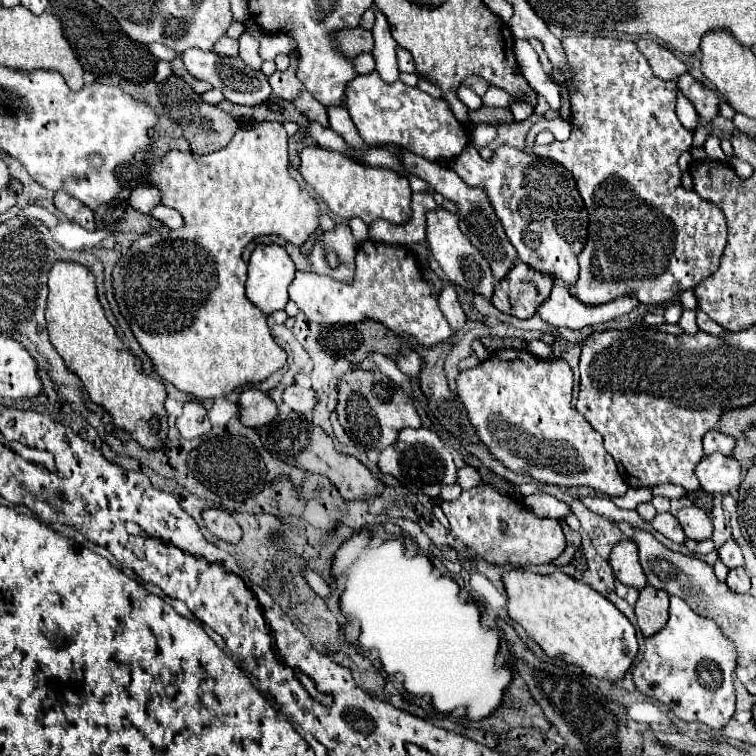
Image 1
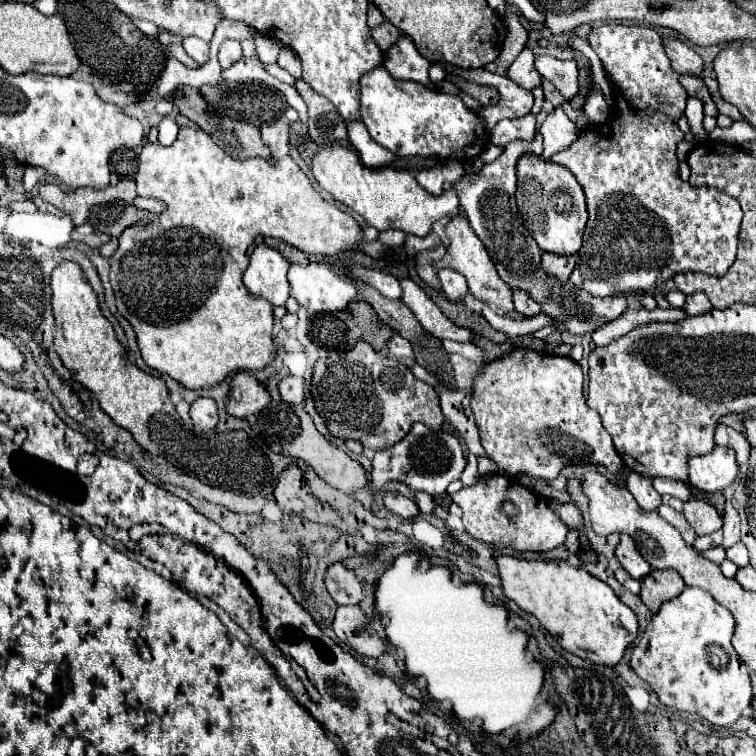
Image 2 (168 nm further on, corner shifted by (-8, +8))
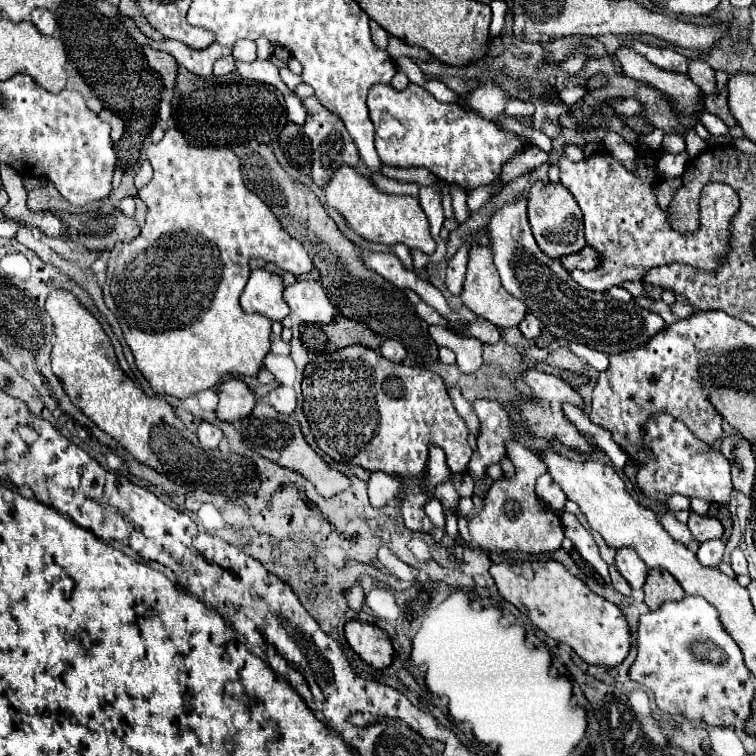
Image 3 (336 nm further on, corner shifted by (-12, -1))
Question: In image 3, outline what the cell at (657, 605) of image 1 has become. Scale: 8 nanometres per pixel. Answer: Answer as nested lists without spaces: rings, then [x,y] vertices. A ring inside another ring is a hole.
[[[648,569],[648,577],[644,583],[644,603],[654,611],[664,601],[680,601],[684,591],[680,583],[664,569]]]

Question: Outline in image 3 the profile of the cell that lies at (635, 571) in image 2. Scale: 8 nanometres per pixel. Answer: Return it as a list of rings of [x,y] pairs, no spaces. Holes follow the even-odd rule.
[[[622,547],[616,551],[616,567],[622,573],[622,577],[628,581],[628,585],[638,591],[642,589],[644,581],[646,581],[646,571],[648,567],[644,565],[644,561],[636,555],[636,551],[632,551],[630,547]]]

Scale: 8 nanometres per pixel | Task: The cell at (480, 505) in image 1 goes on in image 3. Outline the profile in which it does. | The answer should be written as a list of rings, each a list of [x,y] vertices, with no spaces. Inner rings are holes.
[[[506,441],[504,447],[508,453],[508,459],[516,467],[516,473],[512,477],[500,477],[488,489],[484,497],[484,509],[470,519],[472,545],[488,553],[524,551],[524,553],[538,555],[538,553],[560,549],[560,543],[564,539],[560,517],[552,509],[546,509],[534,493],[536,479],[546,473],[542,459],[518,441]]]

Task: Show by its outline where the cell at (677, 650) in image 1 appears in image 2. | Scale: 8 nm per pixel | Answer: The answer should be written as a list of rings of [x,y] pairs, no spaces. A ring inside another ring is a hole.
[[[686,586],[678,598],[664,602],[660,612],[652,618],[644,636],[634,646],[630,668],[652,686],[662,704],[678,708],[682,712],[700,714],[714,726],[730,726],[742,716],[742,712],[750,706],[752,700],[750,670],[748,666],[744,666],[744,660],[732,646],[734,630],[736,620],[732,612],[728,612],[728,608],[714,602],[708,592]]]

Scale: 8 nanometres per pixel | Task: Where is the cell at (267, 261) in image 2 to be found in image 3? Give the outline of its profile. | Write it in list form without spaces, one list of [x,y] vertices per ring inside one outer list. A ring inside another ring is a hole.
[[[256,269],[250,273],[250,279],[240,295],[240,307],[246,313],[260,313],[260,315],[268,317],[270,321],[282,321],[290,313],[290,307],[282,299],[282,291],[284,291],[282,279],[276,273],[268,273],[266,269]]]

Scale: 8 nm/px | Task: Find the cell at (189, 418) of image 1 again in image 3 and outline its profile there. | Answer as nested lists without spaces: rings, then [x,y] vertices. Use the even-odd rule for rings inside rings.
[[[208,421],[200,423],[200,427],[198,427],[198,441],[200,441],[202,449],[218,449],[220,439],[222,439],[222,431],[216,425],[212,425]]]

